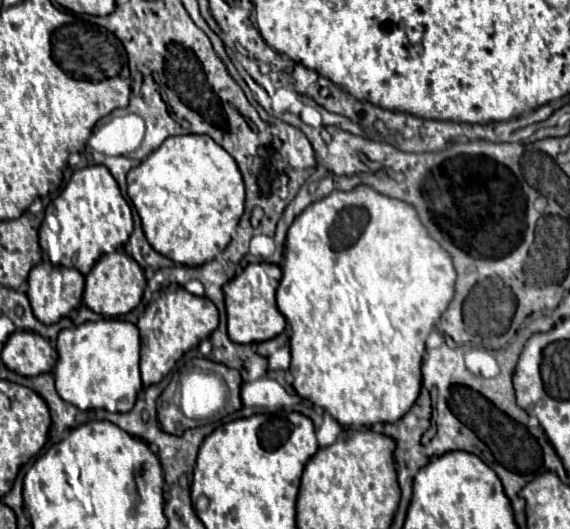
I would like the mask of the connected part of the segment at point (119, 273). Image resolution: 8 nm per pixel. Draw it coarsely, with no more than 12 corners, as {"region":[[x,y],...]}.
{"region":[[125,251],[85,277],[83,303],[105,317],[141,303],[143,269]]}

